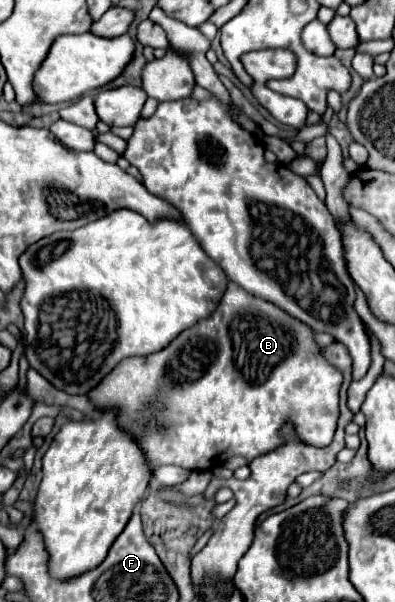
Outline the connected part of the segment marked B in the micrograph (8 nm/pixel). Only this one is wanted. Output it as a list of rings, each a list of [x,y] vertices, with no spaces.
[[[229,282],[211,318],[199,320],[193,328],[181,332],[161,352],[125,358],[89,398],[97,408],[119,406],[121,428],[139,440],[153,466],[175,464],[187,470],[211,470],[217,462],[223,464],[233,456],[253,460],[277,450],[283,444],[281,428],[285,424],[293,426],[297,440],[303,444],[331,444],[335,418],[339,418],[341,384],[343,374],[321,356],[321,348],[315,344],[315,332],[307,324]]]

